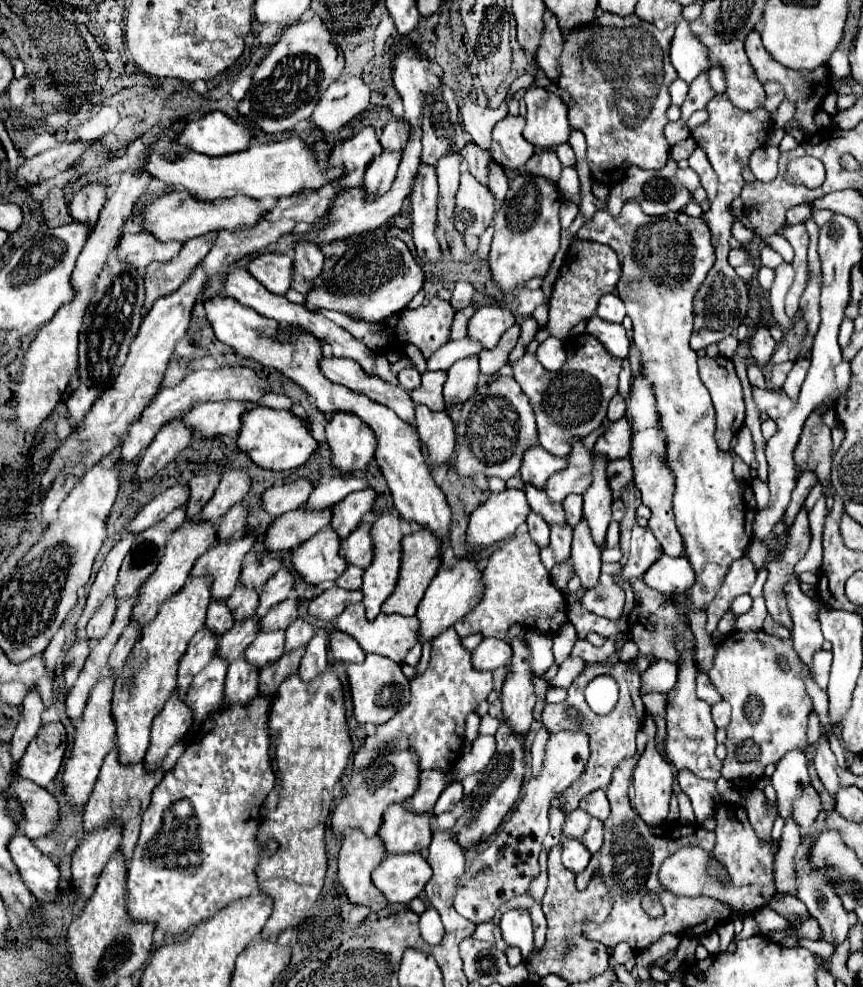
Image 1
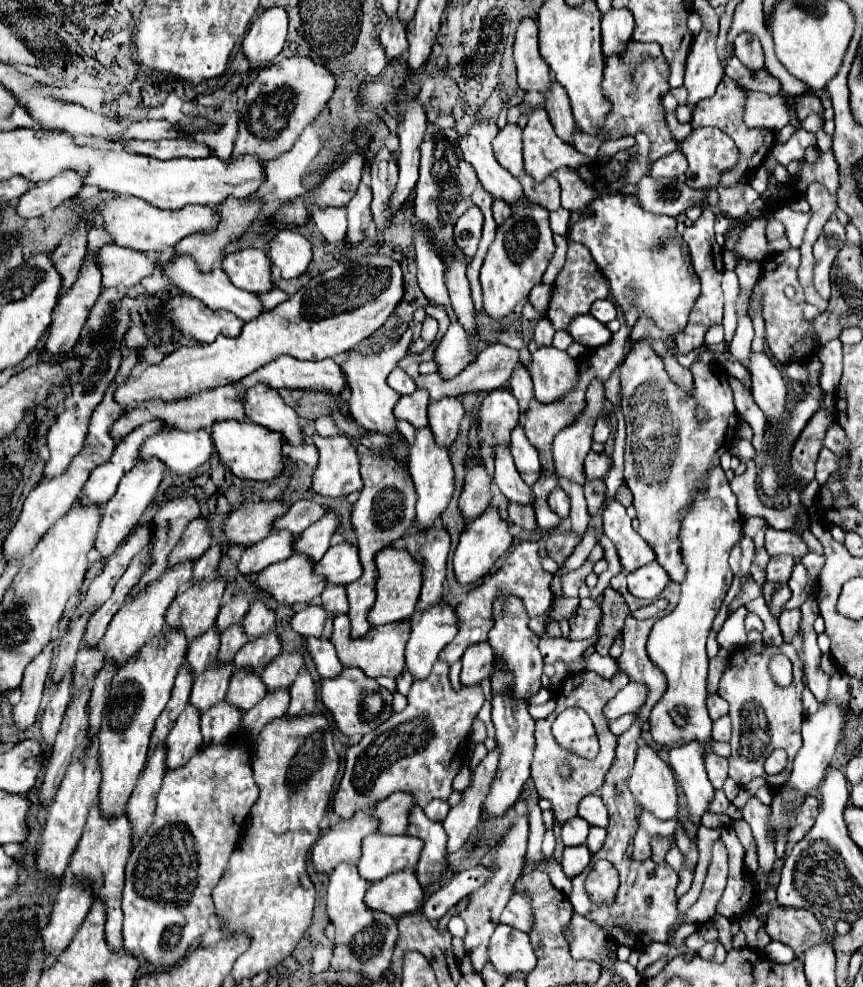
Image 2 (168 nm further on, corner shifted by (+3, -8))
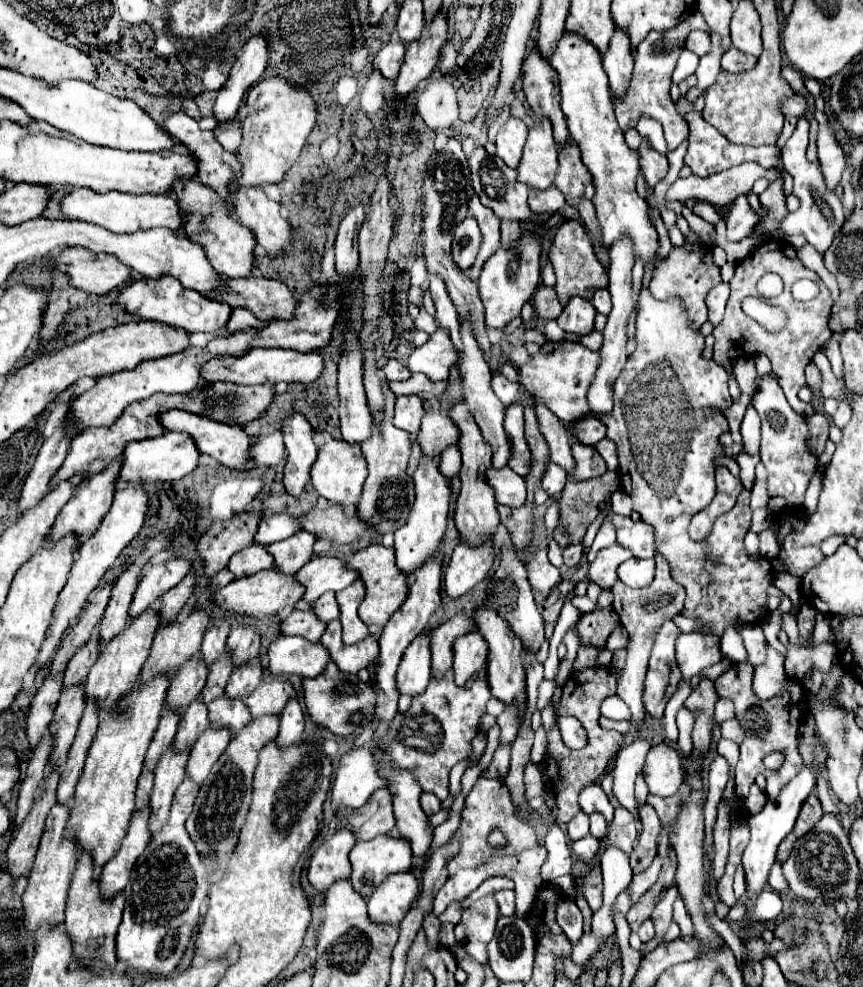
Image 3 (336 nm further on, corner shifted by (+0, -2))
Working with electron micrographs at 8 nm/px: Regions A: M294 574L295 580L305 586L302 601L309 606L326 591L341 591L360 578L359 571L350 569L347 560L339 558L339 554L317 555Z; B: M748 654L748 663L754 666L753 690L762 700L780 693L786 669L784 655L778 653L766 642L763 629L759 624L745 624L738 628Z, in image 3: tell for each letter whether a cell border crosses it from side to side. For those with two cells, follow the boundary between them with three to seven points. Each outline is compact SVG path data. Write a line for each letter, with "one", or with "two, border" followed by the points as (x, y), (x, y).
A: one
B: two, border (765, 641), (763, 643), (764, 661), (754, 667)

